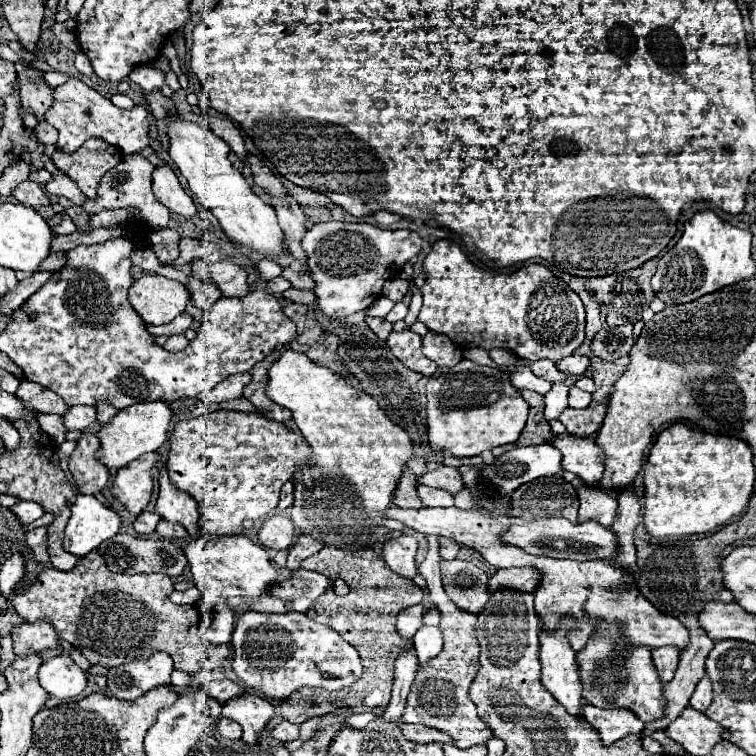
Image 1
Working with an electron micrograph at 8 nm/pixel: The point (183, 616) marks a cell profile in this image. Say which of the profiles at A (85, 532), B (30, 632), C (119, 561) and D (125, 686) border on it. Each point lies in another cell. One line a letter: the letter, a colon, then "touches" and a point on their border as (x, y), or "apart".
A: touches (87, 553)
B: touches (45, 622)
C: touches (129, 573)
D: touches (147, 657)

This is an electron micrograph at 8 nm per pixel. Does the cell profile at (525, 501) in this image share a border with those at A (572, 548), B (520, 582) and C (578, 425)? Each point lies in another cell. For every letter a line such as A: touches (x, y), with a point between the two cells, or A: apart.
A: touches (544, 517)
B: apart
C: apart

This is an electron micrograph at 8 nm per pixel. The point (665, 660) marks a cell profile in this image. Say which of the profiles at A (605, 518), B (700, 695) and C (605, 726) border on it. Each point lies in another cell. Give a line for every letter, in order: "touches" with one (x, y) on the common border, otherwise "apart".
A: apart
B: apart
C: apart

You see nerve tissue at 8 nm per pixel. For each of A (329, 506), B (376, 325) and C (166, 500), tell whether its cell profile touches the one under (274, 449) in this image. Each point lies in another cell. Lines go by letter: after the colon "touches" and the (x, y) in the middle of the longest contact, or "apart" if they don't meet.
A: touches (307, 457)
B: apart
C: touches (187, 494)

